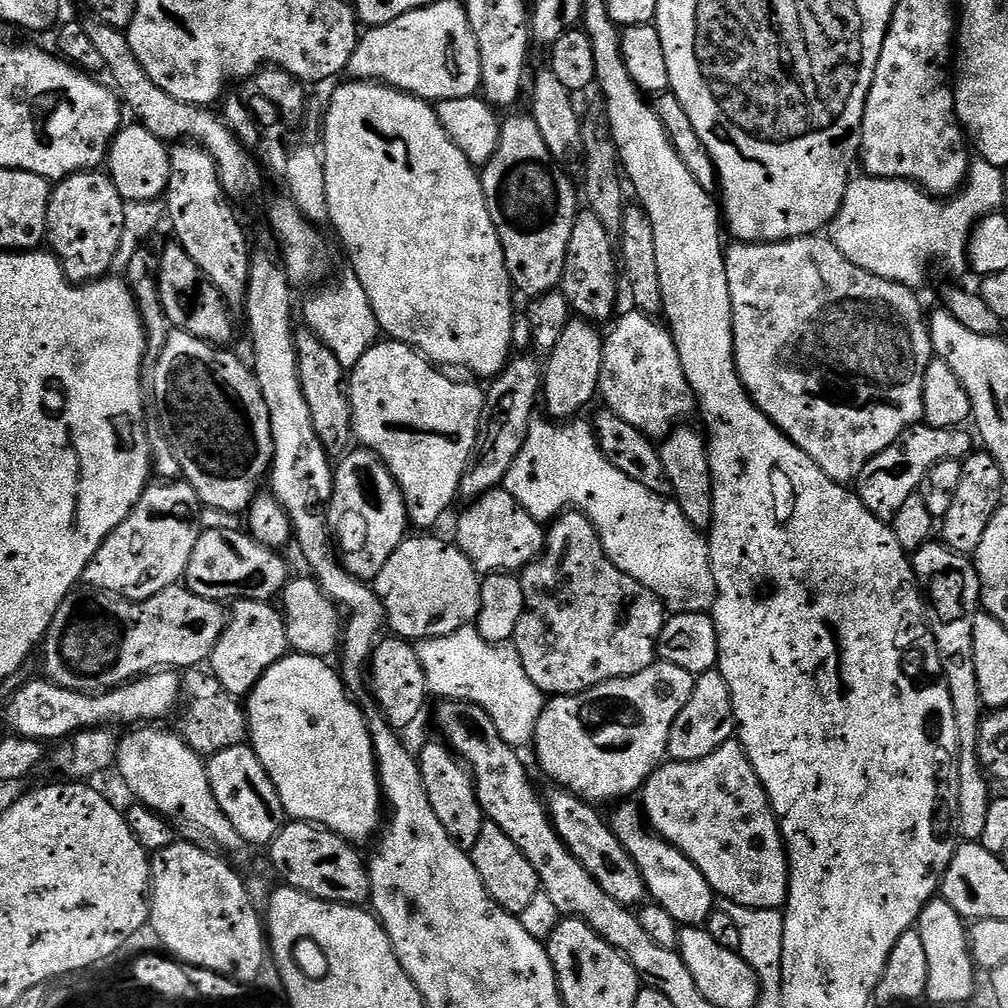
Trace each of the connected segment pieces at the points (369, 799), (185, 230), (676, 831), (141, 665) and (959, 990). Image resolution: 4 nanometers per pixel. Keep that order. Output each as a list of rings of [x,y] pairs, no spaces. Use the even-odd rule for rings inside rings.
[[[289,654],[262,674],[246,697],[250,746],[258,754],[262,766],[266,766],[266,774],[270,774],[270,782],[274,782],[278,790],[278,798],[282,798],[285,813],[293,821],[319,824],[349,842],[371,841],[382,828],[382,793],[376,751],[366,712],[352,701],[355,699],[345,688],[339,671],[328,663],[322,656]]]
[[[176,142],[168,153],[170,182],[162,200],[166,205],[166,220],[172,223],[175,243],[181,244],[194,258],[198,270],[222,294],[229,309],[244,307],[253,253],[248,252],[248,236],[236,217],[233,201],[224,193],[218,178],[218,166],[206,149],[195,142]]]
[[[733,738],[727,740],[722,746],[718,746],[718,750],[706,754],[706,758],[698,758],[690,762],[673,760],[661,764],[653,772],[648,781],[645,782],[642,789],[643,796],[644,804],[642,803],[642,811],[653,833],[660,836],[663,840],[667,840],[675,848],[680,849],[682,854],[686,854],[686,858],[690,858],[690,862],[694,862],[694,866],[698,866],[698,870],[702,870],[706,882],[712,887],[712,891],[717,897],[724,900],[732,900],[738,906],[746,906],[747,908],[774,908],[780,910],[787,904],[788,853],[784,847],[784,837],[780,835],[780,822],[776,818],[776,811],[772,809],[772,803],[768,800],[766,790],[762,786],[762,782],[758,778],[754,766],[748,760],[746,753],[744,753],[744,747],[740,745],[739,739]]]
[[[84,586],[68,593],[50,622],[42,641],[43,675],[66,690],[94,696],[120,688],[149,672],[192,670],[211,657],[218,638],[222,638],[222,630],[228,624],[228,617],[229,613],[221,601],[202,598],[187,586],[167,588],[162,590],[162,594],[154,594],[154,598],[145,600],[127,600],[113,592]]]
[[[933,902],[922,910],[918,931],[926,949],[928,967],[927,999],[936,1004],[960,1004],[972,996],[976,988],[978,969],[968,949],[968,928],[963,916],[943,902]]]

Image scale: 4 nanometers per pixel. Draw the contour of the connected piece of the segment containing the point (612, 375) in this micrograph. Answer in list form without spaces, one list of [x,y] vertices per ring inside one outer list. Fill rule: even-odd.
[[[639,310],[625,312],[619,318],[611,325],[612,333],[604,336],[599,399],[604,399],[607,411],[618,414],[622,422],[630,422],[649,440],[663,441],[677,422],[687,421],[684,419],[697,411],[696,396],[686,382],[667,327]]]

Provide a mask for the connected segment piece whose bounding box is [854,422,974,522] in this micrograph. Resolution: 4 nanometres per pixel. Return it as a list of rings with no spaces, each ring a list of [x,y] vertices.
[[[921,422],[915,428],[903,432],[895,442],[886,446],[886,450],[882,450],[882,454],[870,458],[870,462],[862,466],[860,475],[854,481],[854,491],[866,506],[866,510],[870,510],[870,514],[882,521],[891,522],[898,506],[902,506],[902,502],[914,495],[927,480],[930,468],[943,460],[963,461],[964,457],[972,455],[974,436],[971,431],[964,431],[968,430],[963,427],[935,428]]]

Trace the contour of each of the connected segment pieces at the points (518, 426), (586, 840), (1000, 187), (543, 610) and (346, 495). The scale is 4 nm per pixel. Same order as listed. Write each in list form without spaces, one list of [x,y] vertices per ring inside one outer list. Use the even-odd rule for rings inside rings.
[[[520,354],[517,360],[516,357],[509,359],[503,372],[489,383],[492,385],[487,385],[484,397],[484,413],[480,419],[480,427],[476,430],[476,451],[472,459],[468,461],[468,468],[460,483],[459,499],[461,501],[477,500],[479,496],[485,496],[486,493],[491,492],[493,488],[501,487],[510,466],[514,466],[514,458],[518,458],[518,454],[526,442],[528,423],[534,418],[535,412],[532,411],[535,410],[536,404],[538,408],[538,397],[542,392],[541,361],[538,362],[534,357],[528,355],[532,354]]]
[[[552,790],[549,796],[546,796],[546,807],[548,817],[552,820],[552,825],[557,834],[562,838],[562,842],[590,870],[594,882],[614,898],[622,906],[635,909],[637,906],[645,903],[648,896],[648,888],[644,885],[642,874],[630,858],[630,854],[618,842],[618,838],[612,832],[611,823],[599,816],[597,809],[586,800],[580,800],[577,796],[563,790]]]
[[[976,158],[971,161],[968,178],[964,182],[964,187],[955,193],[951,198],[940,199],[924,191],[923,188],[912,183],[911,180],[887,180],[886,178],[878,178],[877,176],[869,176],[860,174],[860,177],[849,179],[848,189],[842,198],[842,206],[838,210],[838,214],[832,219],[830,225],[830,239],[834,246],[838,246],[838,250],[842,250],[842,254],[854,266],[858,266],[862,270],[866,270],[870,274],[874,274],[878,278],[886,278],[893,280],[899,284],[907,284],[909,286],[917,286],[928,276],[928,267],[931,266],[932,260],[941,260],[944,268],[948,272],[965,271],[968,268],[968,236],[972,232],[973,226],[982,219],[983,216],[989,216],[991,212],[999,212],[1005,206],[1004,204],[1004,176],[1005,173],[994,167],[990,162]]]
[[[565,510],[547,525],[544,551],[531,564],[522,569],[518,579],[522,586],[524,609],[522,610],[522,618],[518,618],[514,646],[522,658],[522,666],[526,666],[526,678],[530,678],[530,682],[534,682],[534,686],[538,686],[538,690],[543,692],[545,697],[569,696],[570,694],[585,692],[607,680],[617,680],[638,674],[657,663],[656,643],[666,619],[665,606],[653,592],[646,590],[646,586],[642,586],[642,582],[630,578],[630,574],[622,574],[622,570],[618,570],[618,566],[614,566],[614,562],[610,562],[610,558],[600,541],[600,536],[596,532],[596,527],[589,522],[583,512]]]
[[[363,446],[357,447],[357,449],[357,452],[349,451],[341,459],[345,460],[341,464],[335,465],[332,478],[332,497],[328,503],[326,515],[330,540],[344,569],[351,576],[357,576],[359,580],[372,582],[375,581],[378,570],[382,570],[382,566],[386,566],[386,558],[390,558],[390,554],[394,554],[394,550],[398,550],[398,546],[405,540],[406,533],[409,531],[407,528],[410,528],[410,521],[404,505],[404,495],[398,482],[390,474],[390,470],[380,461],[376,453],[368,451]]]

